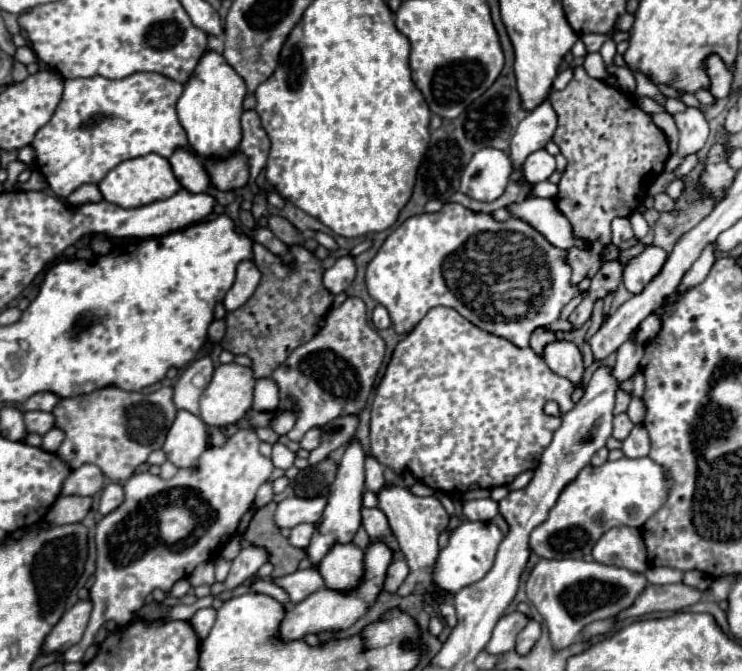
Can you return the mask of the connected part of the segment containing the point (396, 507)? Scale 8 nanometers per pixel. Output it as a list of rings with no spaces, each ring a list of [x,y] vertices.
[[[400,486],[382,488],[378,502],[380,502],[380,510],[388,516],[390,528],[396,534],[396,538],[400,542],[400,550],[404,552],[408,566],[410,566],[410,574],[404,580],[404,584],[398,588],[398,594],[408,596],[414,590],[416,582],[424,584],[428,588],[428,592],[436,592],[438,588],[428,586],[428,578],[430,578],[430,568],[436,562],[436,556],[440,552],[438,550],[438,534],[444,528],[448,528],[448,522],[450,522],[448,512],[444,510],[444,506],[436,498],[418,498]]]

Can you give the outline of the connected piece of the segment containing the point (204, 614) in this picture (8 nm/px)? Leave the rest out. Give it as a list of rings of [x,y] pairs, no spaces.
[[[204,608],[204,610],[198,610],[198,612],[192,616],[190,624],[192,624],[192,628],[198,632],[196,636],[198,636],[200,644],[206,640],[208,632],[210,632],[210,628],[212,628],[212,624],[214,624],[214,618],[216,618],[214,608]]]

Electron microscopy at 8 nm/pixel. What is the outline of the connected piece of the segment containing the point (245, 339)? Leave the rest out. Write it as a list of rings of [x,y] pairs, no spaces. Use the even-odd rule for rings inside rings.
[[[262,244],[252,246],[254,262],[262,272],[262,280],[252,298],[238,310],[226,314],[226,336],[220,346],[232,354],[246,354],[252,360],[256,378],[268,378],[300,344],[312,340],[318,332],[318,318],[324,316],[334,296],[322,286],[322,262],[302,246],[292,246],[294,268],[284,266],[278,256]]]

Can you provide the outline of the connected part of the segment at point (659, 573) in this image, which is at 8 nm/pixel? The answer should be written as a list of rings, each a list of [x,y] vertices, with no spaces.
[[[648,568],[644,576],[650,584],[674,584],[674,582],[680,582],[684,574],[674,568]]]

